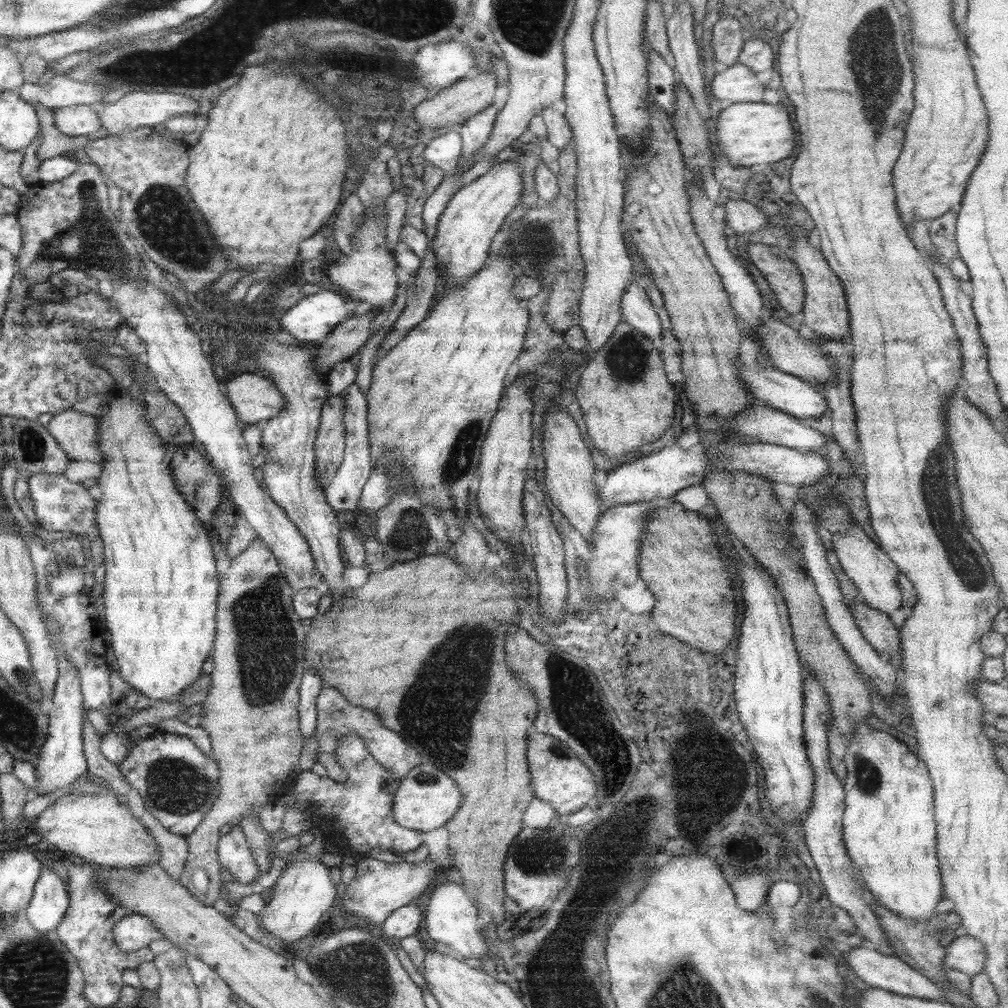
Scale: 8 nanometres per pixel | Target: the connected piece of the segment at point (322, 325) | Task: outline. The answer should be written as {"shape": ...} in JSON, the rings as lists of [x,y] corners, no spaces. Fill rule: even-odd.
{"shape":[[[320,290],[302,298],[280,318],[279,328],[304,344],[322,344],[334,328],[347,318],[346,300],[340,293]]]}

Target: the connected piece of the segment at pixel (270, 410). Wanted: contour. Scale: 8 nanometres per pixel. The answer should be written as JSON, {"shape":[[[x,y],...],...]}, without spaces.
{"shape":[[[242,373],[226,380],[224,392],[239,419],[250,425],[269,420],[283,411],[285,399],[268,377]]]}

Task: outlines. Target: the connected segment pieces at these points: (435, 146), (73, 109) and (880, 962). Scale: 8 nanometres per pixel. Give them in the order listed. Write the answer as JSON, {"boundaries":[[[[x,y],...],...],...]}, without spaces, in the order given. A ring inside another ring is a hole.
{"boundaries":[[[[446,132],[424,145],[425,162],[439,168],[445,175],[454,173],[462,154],[462,140],[458,132]]],[[[76,105],[56,109],[53,112],[54,125],[66,136],[88,136],[100,130],[98,111],[91,105]]],[[[860,946],[854,947],[845,953],[845,958],[846,964],[850,966],[850,970],[854,972],[854,975],[856,974],[864,984],[870,984],[872,988],[884,989],[891,993],[898,993],[900,996],[946,1002],[946,998],[944,998],[946,992],[942,988],[938,988],[930,978],[922,976],[918,970],[914,970],[896,955],[885,955],[874,949]]]]}

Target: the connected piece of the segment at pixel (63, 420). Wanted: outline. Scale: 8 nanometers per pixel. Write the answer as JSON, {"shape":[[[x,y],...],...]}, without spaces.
{"shape":[[[68,410],[54,415],[47,429],[70,460],[102,463],[98,422],[99,418],[94,416]]]}

